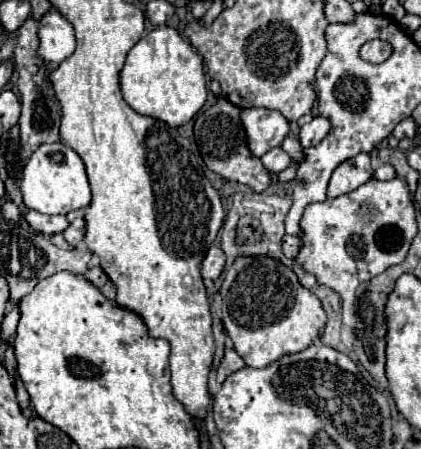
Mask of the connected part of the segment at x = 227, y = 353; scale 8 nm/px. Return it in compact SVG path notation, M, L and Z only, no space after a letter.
M226 347L226 349L224 349L224 357L222 357L222 361L220 361L220 367L218 367L218 381L224 383L224 379L226 379L228 375L232 375L234 371L238 371L238 369L242 369L242 367L244 367L244 359L242 359L234 349Z

